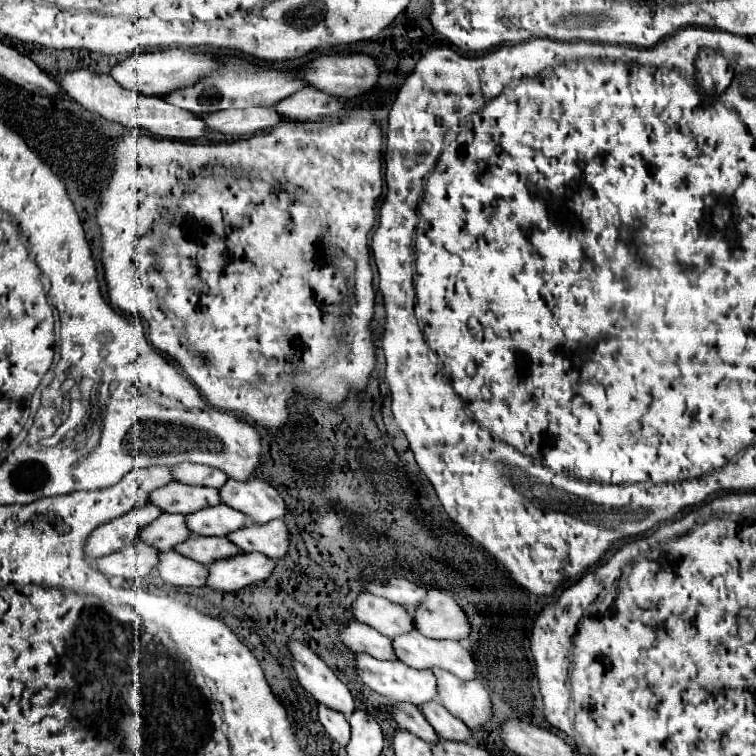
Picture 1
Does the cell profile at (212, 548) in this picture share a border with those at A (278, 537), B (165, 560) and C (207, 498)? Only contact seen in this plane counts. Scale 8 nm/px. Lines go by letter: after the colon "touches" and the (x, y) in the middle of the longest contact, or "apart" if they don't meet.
A: touches (233, 544)
B: touches (189, 558)
C: apart

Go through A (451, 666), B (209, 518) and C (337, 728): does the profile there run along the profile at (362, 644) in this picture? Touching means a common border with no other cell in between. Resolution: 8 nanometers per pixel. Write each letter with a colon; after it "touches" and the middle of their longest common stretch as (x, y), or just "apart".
A: touches (392, 649)
B: apart
C: apart

